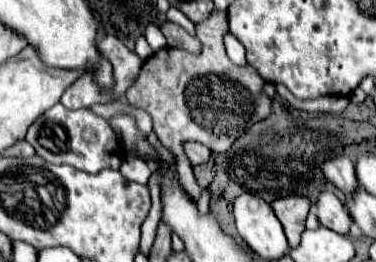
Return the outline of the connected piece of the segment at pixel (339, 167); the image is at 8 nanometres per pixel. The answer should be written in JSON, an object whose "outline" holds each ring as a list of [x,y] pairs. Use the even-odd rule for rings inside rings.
{"outline":[[[334,158],[322,164],[322,170],[328,178],[328,182],[332,182],[340,192],[344,192],[346,196],[350,196],[350,192],[356,192],[360,188],[358,176],[356,176],[356,168],[350,162],[350,158]]]}

